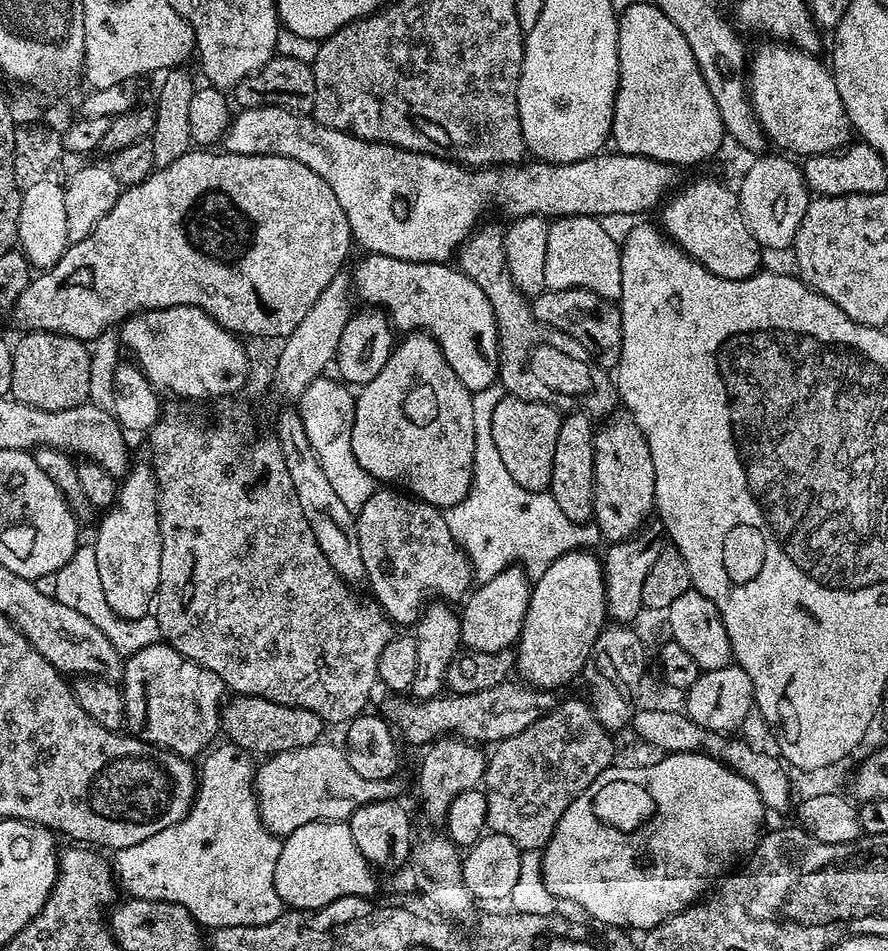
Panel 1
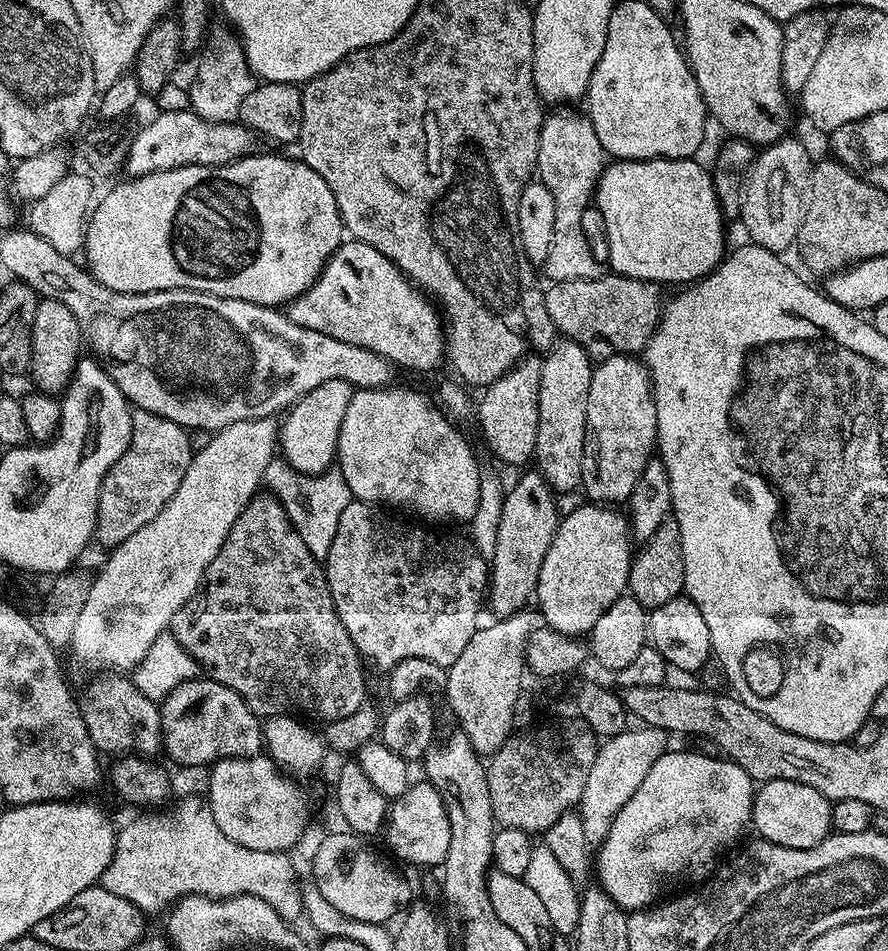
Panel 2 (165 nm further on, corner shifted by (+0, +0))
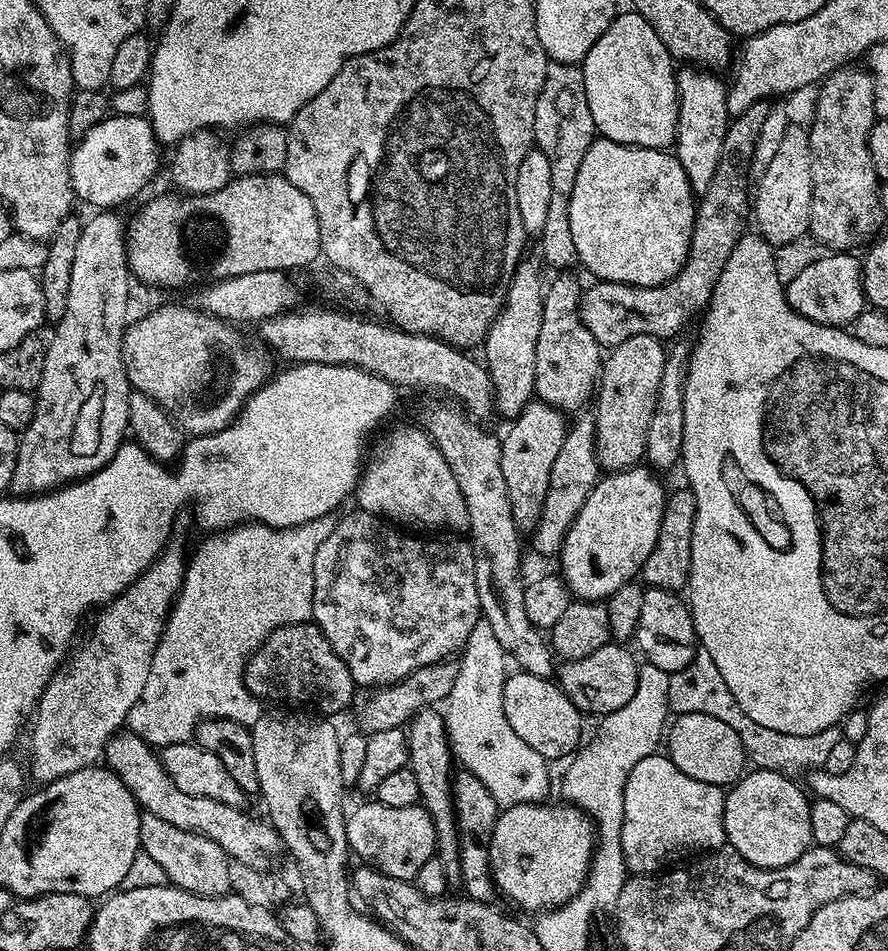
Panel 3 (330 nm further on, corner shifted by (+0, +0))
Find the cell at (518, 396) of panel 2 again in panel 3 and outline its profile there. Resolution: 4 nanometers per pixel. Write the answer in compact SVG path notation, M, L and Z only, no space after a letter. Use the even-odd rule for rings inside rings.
M521 259L514 270L510 286L504 293L504 305L496 315L482 345L482 363L487 368L493 386L495 411L505 416L505 421L515 420L524 407L532 403L536 390L534 358L538 350L538 333L542 331L542 306L546 280L540 277L542 264L539 259Z

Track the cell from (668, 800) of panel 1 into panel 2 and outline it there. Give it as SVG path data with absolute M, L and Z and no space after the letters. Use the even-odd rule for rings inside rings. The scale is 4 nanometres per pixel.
M668 750L664 756L658 758L654 762L654 766L650 767L650 772L643 779L642 784L638 787L629 801L618 810L616 816L612 820L612 825L605 838L598 845L598 851L594 856L594 876L598 881L599 887L602 888L606 895L612 899L617 906L625 910L643 910L653 902L659 901L665 895L664 891L671 886L675 880L680 880L685 876L688 880L696 880L692 882L700 882L705 879L717 867L718 861L721 859L720 852L724 852L752 823L752 798L754 795L754 782L748 777L748 772L742 770L742 766L738 766L733 760L716 756L703 756L700 752L674 752Z

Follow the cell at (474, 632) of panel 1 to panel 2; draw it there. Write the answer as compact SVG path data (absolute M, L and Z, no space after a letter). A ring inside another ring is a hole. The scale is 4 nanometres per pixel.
M531 470L511 489L507 489L501 520L498 522L497 546L490 561L490 579L486 593L487 607L492 607L492 616L513 616L533 599L538 586L538 574L542 570L542 558L554 542L562 515L557 497L544 483L539 471Z

